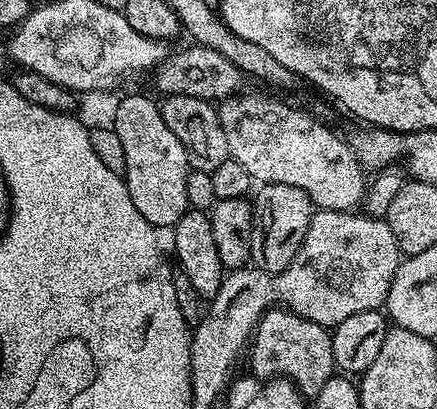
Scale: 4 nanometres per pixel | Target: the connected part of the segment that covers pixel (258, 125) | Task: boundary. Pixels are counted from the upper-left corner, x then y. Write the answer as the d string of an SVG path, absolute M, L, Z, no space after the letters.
M239 92L227 98L217 107L224 136L228 136L230 157L236 159L244 168L248 168L255 183L292 184L300 188L310 198L318 210L353 211L354 206L363 201L368 193L368 174L356 160L354 151L345 137L333 134L322 122L317 122L310 114L281 102L278 98L269 98L266 94L245 94Z

